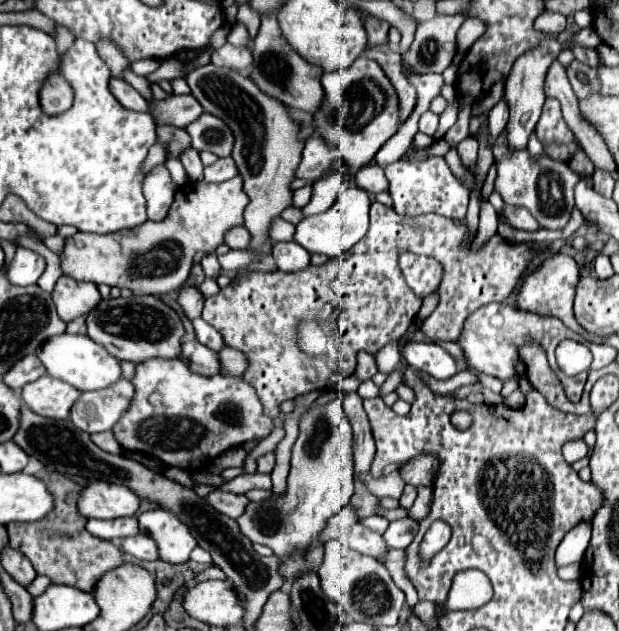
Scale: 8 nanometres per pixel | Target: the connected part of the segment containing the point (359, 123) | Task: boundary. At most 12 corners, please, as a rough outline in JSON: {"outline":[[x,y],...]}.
{"outline":[[360,55],[322,75],[306,125],[350,169],[398,131],[394,87]]}

